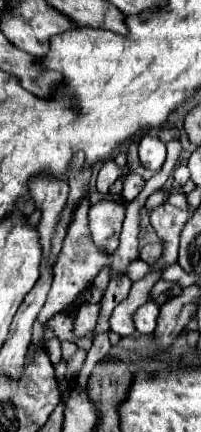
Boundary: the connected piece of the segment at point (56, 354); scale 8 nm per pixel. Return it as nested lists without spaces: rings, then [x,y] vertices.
[[[53,337],[45,343],[45,351],[47,351],[53,365],[57,365],[61,361],[61,341],[57,337]]]

